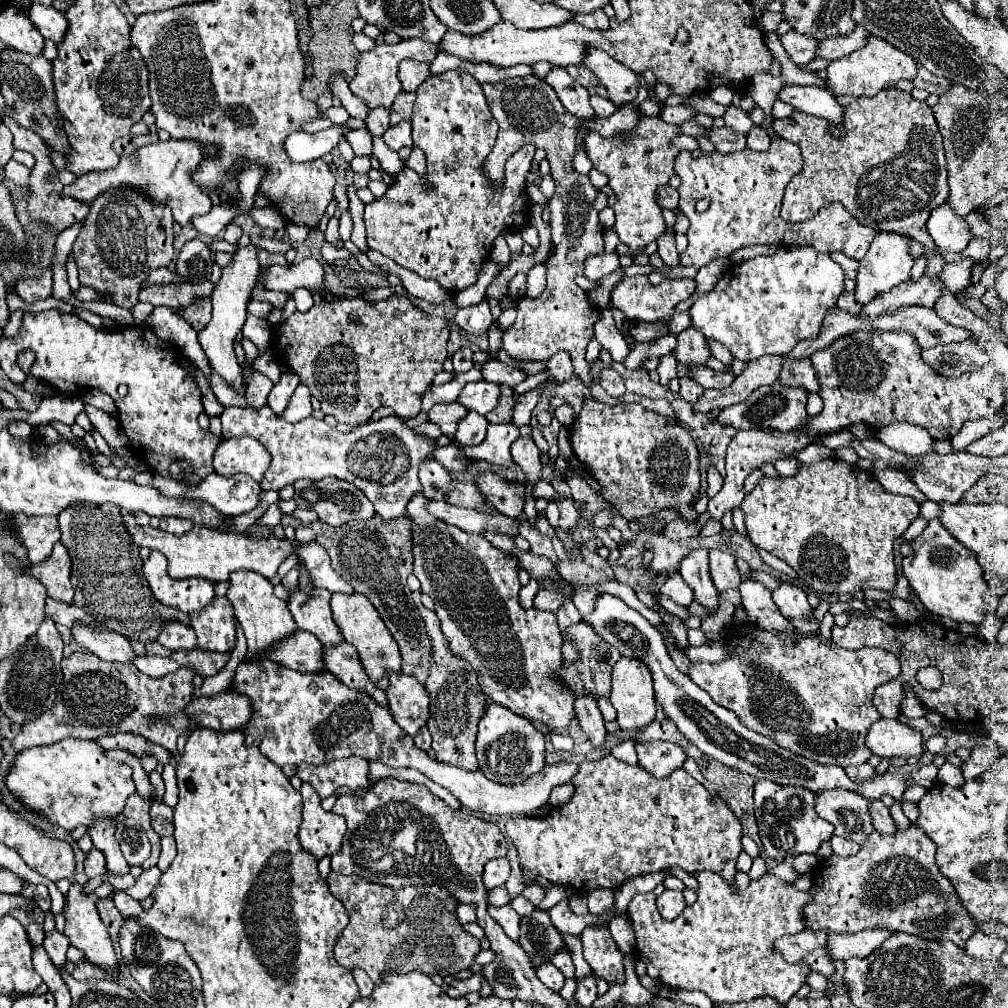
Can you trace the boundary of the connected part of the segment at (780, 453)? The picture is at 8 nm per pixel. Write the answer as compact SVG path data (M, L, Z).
M856 331L850 335L844 335L836 339L828 349L816 351L810 357L818 383L820 383L820 397L824 401L824 409L808 417L804 423L800 423L794 431L780 433L780 435L768 435L766 431L738 431L738 435L730 441L726 449L726 477L724 487L718 495L714 495L708 503L708 511L714 519L722 519L722 515L728 509L740 507L744 499L744 479L754 471L760 469L764 463L772 463L778 459L786 459L798 451L802 451L806 445L816 443L816 439L838 433L844 429L850 429L854 423L864 423L872 429L882 429L890 425L892 421L908 421L912 425L924 427L932 439L950 439L954 437L966 421L982 419L982 417L996 417L1004 405L1004 385L1000 373L968 373L960 379L944 379L938 377L922 359L920 359L920 347L916 347L916 339L904 331Z

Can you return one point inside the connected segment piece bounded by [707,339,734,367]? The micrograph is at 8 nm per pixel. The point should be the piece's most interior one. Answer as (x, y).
(717, 349)

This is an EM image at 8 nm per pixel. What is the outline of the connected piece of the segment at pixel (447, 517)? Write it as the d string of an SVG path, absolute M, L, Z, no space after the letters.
M430 501L426 509L432 517L448 525L454 525L466 533L482 535L484 531L496 531L506 535L518 535L518 527L520 527L518 519L512 519L506 515L484 515L472 509L460 509L460 507L448 505L444 501Z

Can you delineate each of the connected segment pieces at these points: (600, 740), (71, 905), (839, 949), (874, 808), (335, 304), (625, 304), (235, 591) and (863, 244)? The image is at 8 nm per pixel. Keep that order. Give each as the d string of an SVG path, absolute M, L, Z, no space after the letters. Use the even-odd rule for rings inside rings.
M580 697L574 703L574 713L578 719L580 729L586 733L588 741L594 747L604 747L604 739L606 739L606 729L604 729L604 719L600 715L600 709L596 705L594 699L588 697Z
M74 883L68 891L68 909L66 909L66 927L64 927L64 935L70 939L70 945L74 945L76 949L80 949L86 957L88 963L100 967L104 973L108 975L116 975L118 973L118 961L112 949L112 941L110 935L104 927L104 923L98 917L96 905L94 905L94 897L90 895L82 895L82 885Z
M864 929L860 933L830 933L826 941L826 951L832 959L850 959L870 955L884 939L888 939L890 931Z
M870 799L870 815L872 815L872 825L876 831L884 831L884 833L894 833L894 821L886 809L886 805L880 799Z
M400 293L376 303L364 299L328 299L314 305L308 313L296 311L280 325L278 339L274 339L274 351L310 389L312 397L322 403L320 409L324 415L332 415L346 425L364 425L380 407L390 407L404 419L412 419L420 413L422 395L432 385L432 377L442 371L442 363L448 357L448 335L450 329L446 319L434 319L420 311L410 297Z
M636 275L636 277L624 277L614 289L612 289L612 305L620 307L620 311L624 311L624 315L630 321L658 321L666 315L672 315L674 307L688 299L696 289L696 283L692 279L678 279L678 281L662 281L660 285L652 285L648 281L648 277L644 275Z
M236 571L230 575L228 583L230 583L230 587L228 587L226 597L232 603L234 615L246 633L250 657L266 651L270 647L270 643L276 643L276 641L284 639L284 635L290 635L292 631L298 629L296 621L292 619L292 613L288 609L288 603L274 595L272 583L266 577L262 577L260 573Z
M782 137L772 139L770 149L764 153L744 149L728 155L712 153L710 157L702 155L694 159L688 151L682 151L676 157L676 175L682 179L678 187L680 209L690 219L690 247L680 255L680 263L700 269L712 259L728 257L740 247L758 243L802 245L824 253L842 251L852 259L862 259L876 231L860 225L840 203L826 205L812 219L802 223L788 223L780 217L784 187L802 170L803 163L800 149ZM704 197L710 199L710 209L698 213L694 205Z

